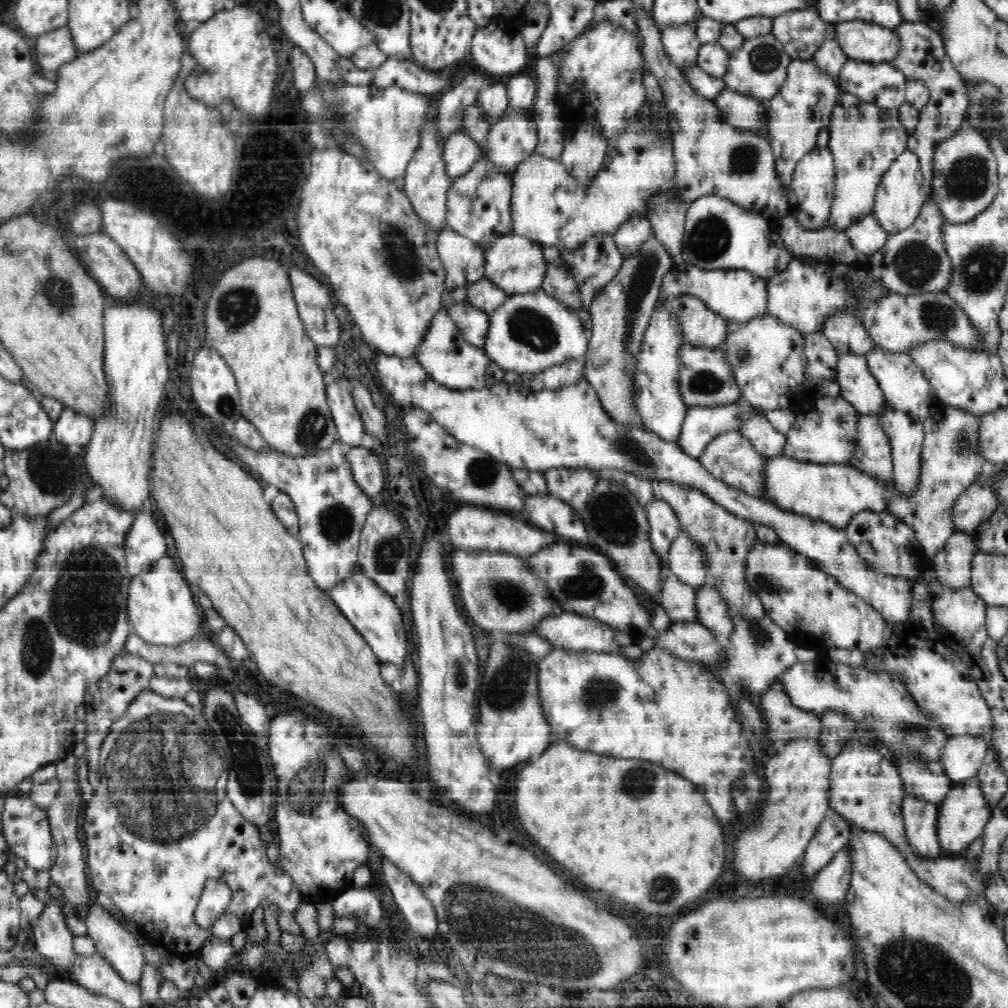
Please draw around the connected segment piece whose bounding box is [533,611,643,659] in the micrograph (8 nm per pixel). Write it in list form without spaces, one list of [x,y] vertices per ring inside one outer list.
[[[559,611],[540,621],[533,631],[546,638],[556,650],[565,652],[594,652],[594,653],[614,653],[621,658],[637,659],[643,655],[639,642],[634,642],[629,634],[618,633],[608,625],[600,624],[600,621],[592,618],[577,616],[576,613]]]

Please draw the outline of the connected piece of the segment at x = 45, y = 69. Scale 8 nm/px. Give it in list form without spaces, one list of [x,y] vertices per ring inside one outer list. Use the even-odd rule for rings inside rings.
[[[68,26],[52,30],[51,33],[35,39],[32,49],[38,74],[51,81],[57,80],[57,70],[60,66],[80,55],[73,45],[73,37]]]

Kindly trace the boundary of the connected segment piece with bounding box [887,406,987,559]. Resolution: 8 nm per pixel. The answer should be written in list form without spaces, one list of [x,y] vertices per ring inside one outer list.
[[[945,406],[942,414],[936,418],[923,420],[924,425],[924,442],[922,444],[922,452],[920,458],[920,478],[918,478],[918,488],[912,497],[904,497],[900,493],[893,493],[893,499],[888,504],[888,511],[891,516],[908,524],[911,530],[916,534],[918,546],[925,552],[928,559],[932,558],[941,547],[948,542],[954,531],[952,530],[953,522],[953,504],[963,494],[963,492],[980,476],[986,468],[986,459],[980,453],[980,415],[968,412],[960,407]]]

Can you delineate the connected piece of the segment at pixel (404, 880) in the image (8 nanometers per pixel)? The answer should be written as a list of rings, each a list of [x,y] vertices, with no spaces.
[[[386,857],[382,859],[382,870],[386,886],[390,886],[395,903],[408,920],[408,924],[422,936],[434,936],[438,930],[438,918],[436,911],[432,910],[428,897],[417,888],[408,874],[402,872]]]

